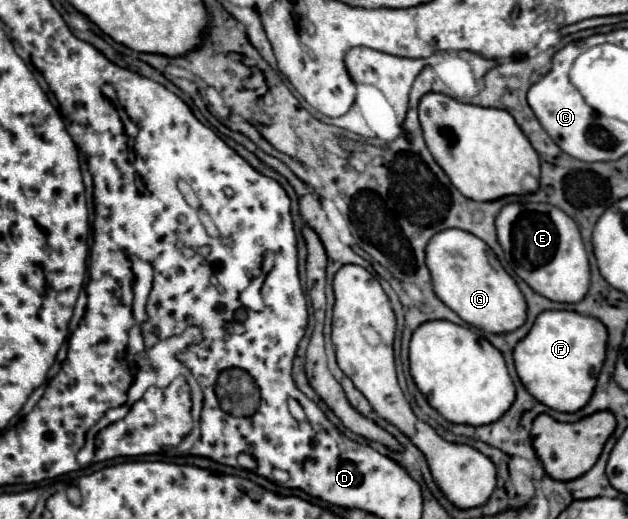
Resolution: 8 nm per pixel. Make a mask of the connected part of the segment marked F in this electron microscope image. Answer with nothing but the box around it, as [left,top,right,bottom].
[514,310,606,412]

